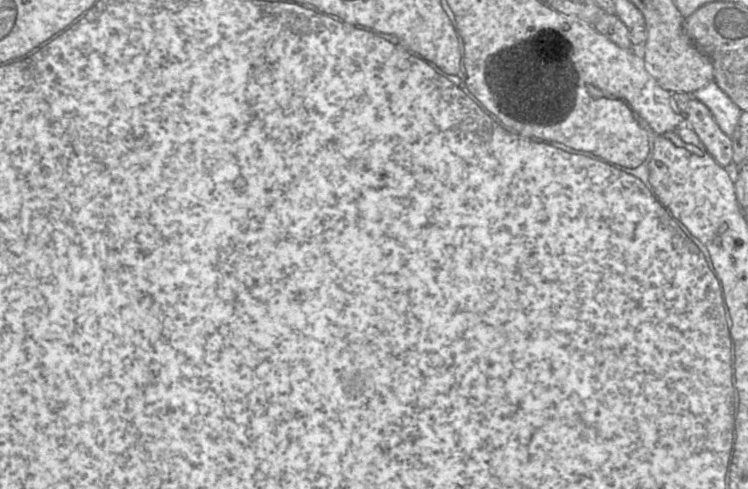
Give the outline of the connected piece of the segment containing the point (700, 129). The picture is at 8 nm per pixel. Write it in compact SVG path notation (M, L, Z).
M693 99L687 105L685 118L714 160L722 167L731 167L732 140L720 129L709 108Z

